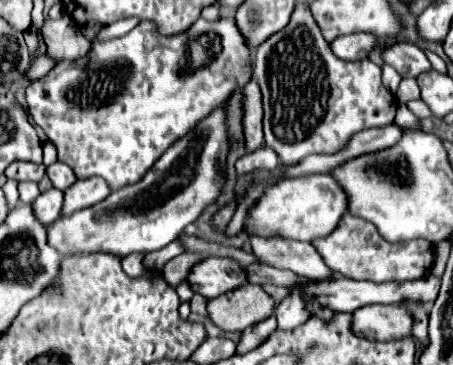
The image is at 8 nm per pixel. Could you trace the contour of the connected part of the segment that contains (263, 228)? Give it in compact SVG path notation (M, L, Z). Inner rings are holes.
M306 174L298 178L284 178L264 188L264 194L248 210L244 220L244 232L258 238L284 238L310 242L318 236L326 236L336 228L338 220L346 212L346 194L328 174Z

